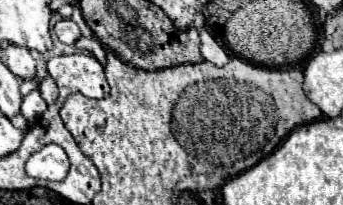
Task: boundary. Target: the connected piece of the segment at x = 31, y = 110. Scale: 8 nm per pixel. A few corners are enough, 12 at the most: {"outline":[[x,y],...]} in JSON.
{"outline":[[38,89],[24,99],[22,115],[36,121],[46,109]]}

